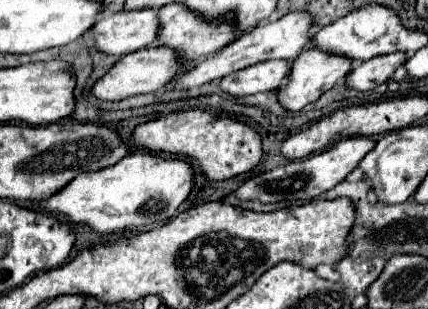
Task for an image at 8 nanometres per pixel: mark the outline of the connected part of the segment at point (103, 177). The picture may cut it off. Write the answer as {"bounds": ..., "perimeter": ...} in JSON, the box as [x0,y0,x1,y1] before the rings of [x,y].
{"bounds":[40,153,194,233],"perimeter":[[[132,153],[114,167],[106,167],[92,175],[78,175],[62,193],[40,201],[40,205],[48,213],[66,215],[70,223],[86,225],[98,233],[112,233],[124,227],[156,227],[172,219],[192,189],[194,169],[190,163],[150,153]]]}

